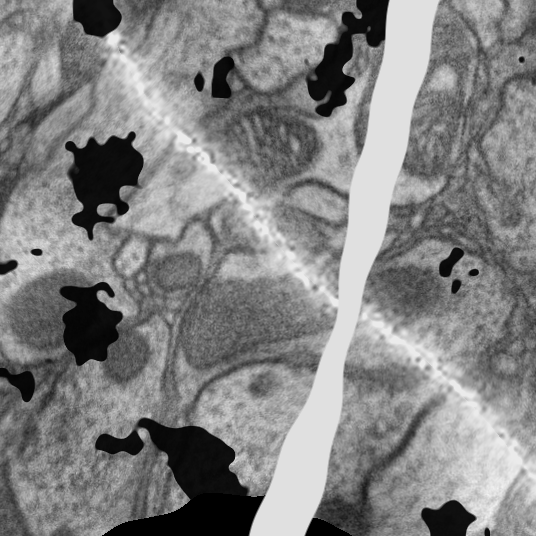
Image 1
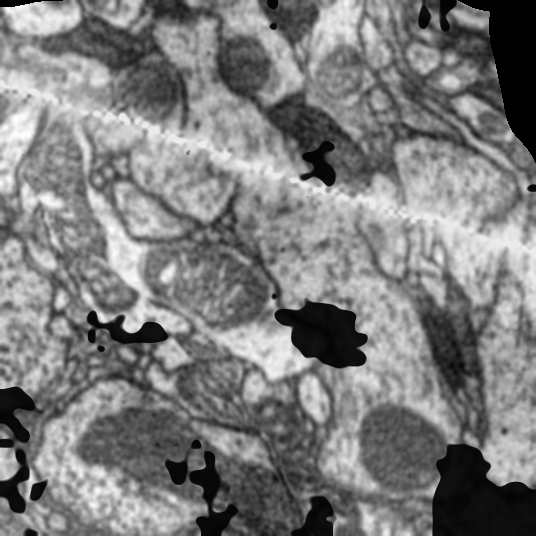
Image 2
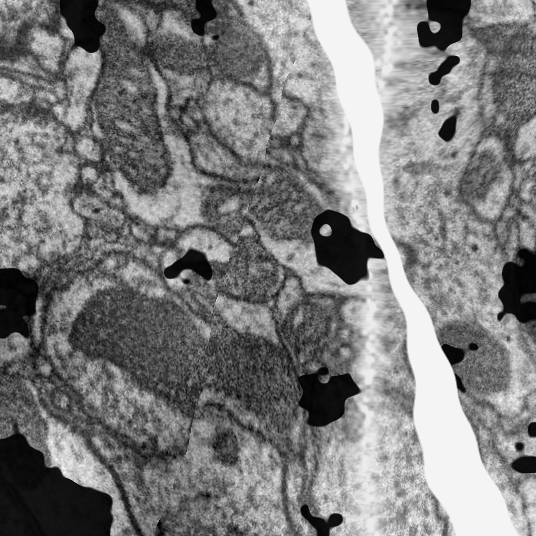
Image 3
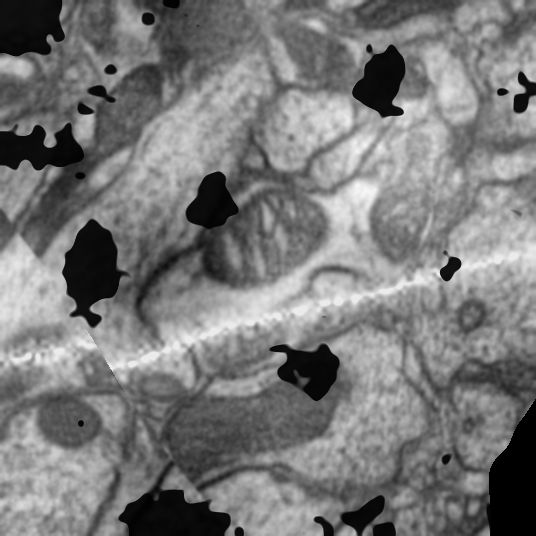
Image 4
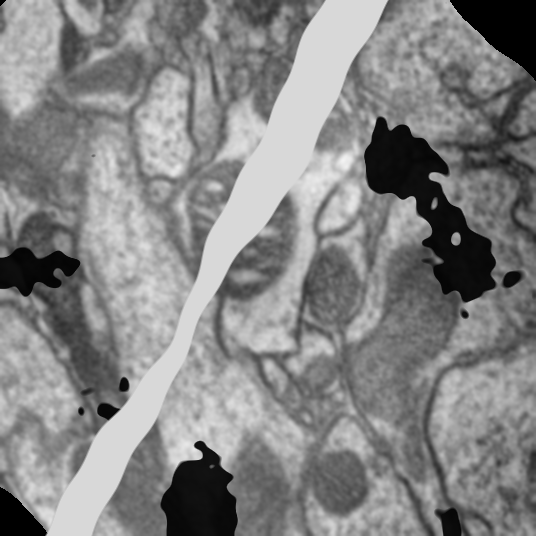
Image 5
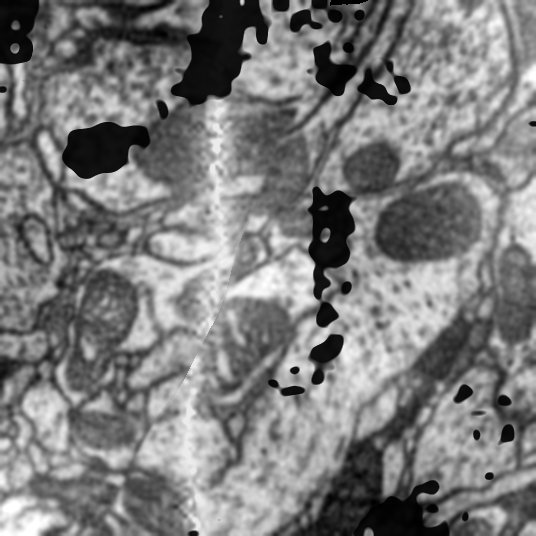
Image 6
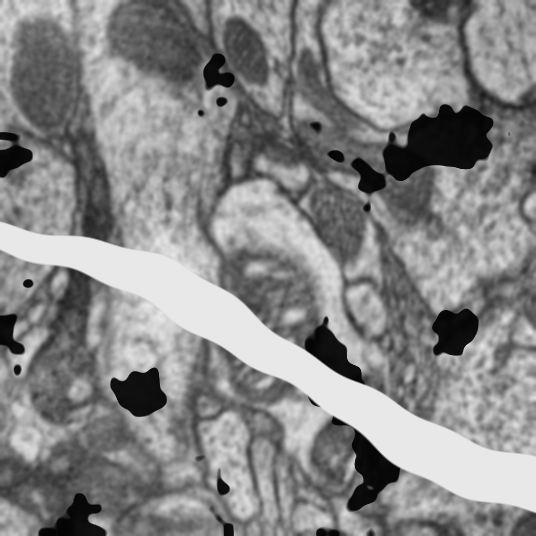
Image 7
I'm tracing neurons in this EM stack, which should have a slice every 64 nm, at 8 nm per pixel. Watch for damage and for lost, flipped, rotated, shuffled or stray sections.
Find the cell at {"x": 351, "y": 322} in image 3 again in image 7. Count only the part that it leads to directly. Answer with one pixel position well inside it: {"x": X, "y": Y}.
{"x": 236, "y": 158}

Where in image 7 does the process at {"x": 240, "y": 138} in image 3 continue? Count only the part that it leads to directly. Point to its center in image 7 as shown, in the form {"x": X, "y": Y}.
{"x": 225, "y": 439}

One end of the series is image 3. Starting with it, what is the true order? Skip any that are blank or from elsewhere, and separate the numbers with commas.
3, 2, 1, 6, 4, 5, 7

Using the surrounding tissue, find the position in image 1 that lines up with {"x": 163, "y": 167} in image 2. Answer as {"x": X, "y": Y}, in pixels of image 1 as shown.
{"x": 303, "y": 48}

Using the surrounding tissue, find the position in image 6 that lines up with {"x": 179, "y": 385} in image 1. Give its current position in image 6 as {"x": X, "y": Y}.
{"x": 320, "y": 133}

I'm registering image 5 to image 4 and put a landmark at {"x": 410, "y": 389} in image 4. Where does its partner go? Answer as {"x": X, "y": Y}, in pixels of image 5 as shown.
{"x": 471, "y": 175}

